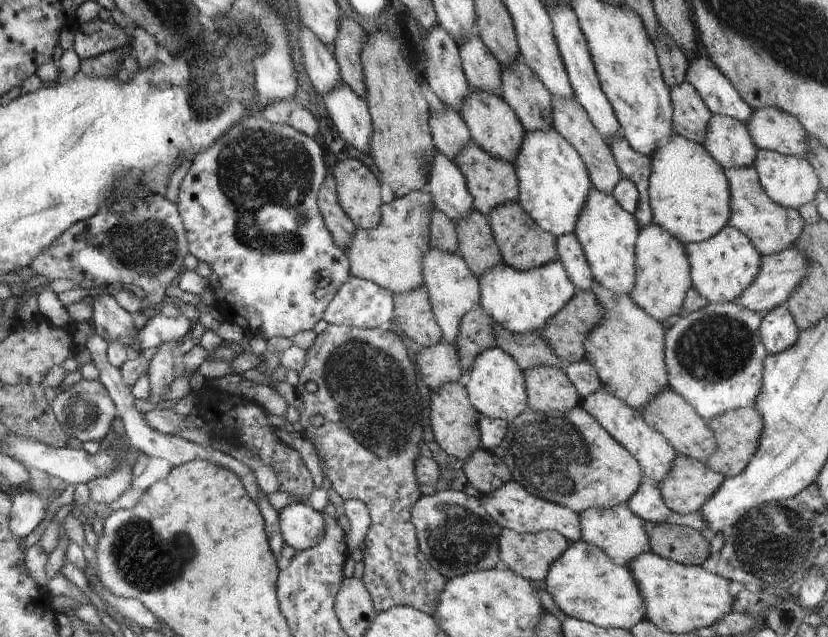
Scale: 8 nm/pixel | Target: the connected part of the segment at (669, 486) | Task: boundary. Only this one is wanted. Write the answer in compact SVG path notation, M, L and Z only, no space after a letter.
M676 454L672 470L662 482L658 482L658 488L662 500L672 512L689 515L700 511L700 506L718 491L725 478L712 472L701 460Z

